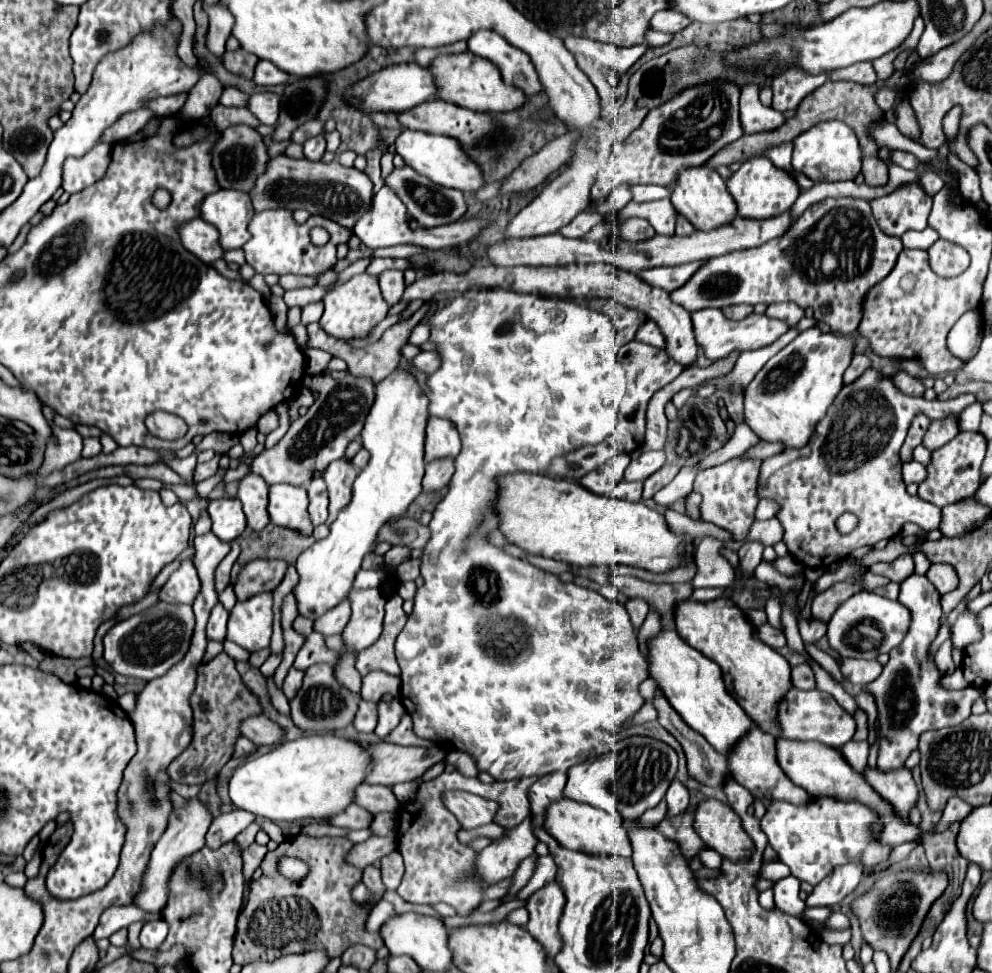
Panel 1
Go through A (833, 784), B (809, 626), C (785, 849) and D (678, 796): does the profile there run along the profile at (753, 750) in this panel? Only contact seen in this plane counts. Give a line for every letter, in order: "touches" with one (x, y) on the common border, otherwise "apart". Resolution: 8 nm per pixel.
A: touches (786, 773)
B: apart
C: touches (789, 802)
D: apart

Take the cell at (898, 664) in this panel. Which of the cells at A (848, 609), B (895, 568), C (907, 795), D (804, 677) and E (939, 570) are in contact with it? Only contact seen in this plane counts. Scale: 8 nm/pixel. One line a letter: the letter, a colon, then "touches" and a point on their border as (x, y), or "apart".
A: touches (908, 627)
B: touches (907, 577)
C: touches (888, 771)
D: apart
E: touches (932, 584)

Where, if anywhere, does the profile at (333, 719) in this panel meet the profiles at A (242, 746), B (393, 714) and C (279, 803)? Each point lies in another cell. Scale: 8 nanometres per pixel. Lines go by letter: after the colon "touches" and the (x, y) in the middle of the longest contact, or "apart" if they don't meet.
A: apart
B: apart
C: touches (323, 732)

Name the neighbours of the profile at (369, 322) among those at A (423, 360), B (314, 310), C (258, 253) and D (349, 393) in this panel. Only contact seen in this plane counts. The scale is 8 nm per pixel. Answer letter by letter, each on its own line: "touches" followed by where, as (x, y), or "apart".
A: apart
B: touches (322, 311)
C: touches (325, 271)
D: apart

